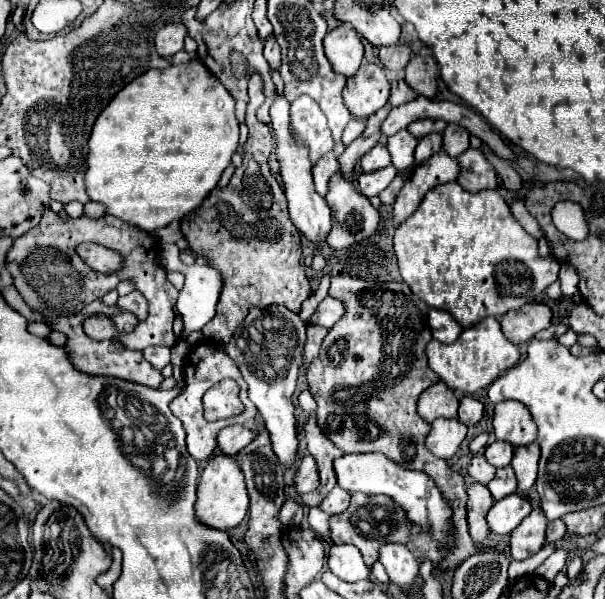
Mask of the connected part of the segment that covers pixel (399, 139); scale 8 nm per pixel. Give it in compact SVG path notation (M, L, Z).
M399 130L395 136L387 138L387 150L391 154L391 164L403 172L415 164L413 150L417 146L417 138L411 136L407 130Z

